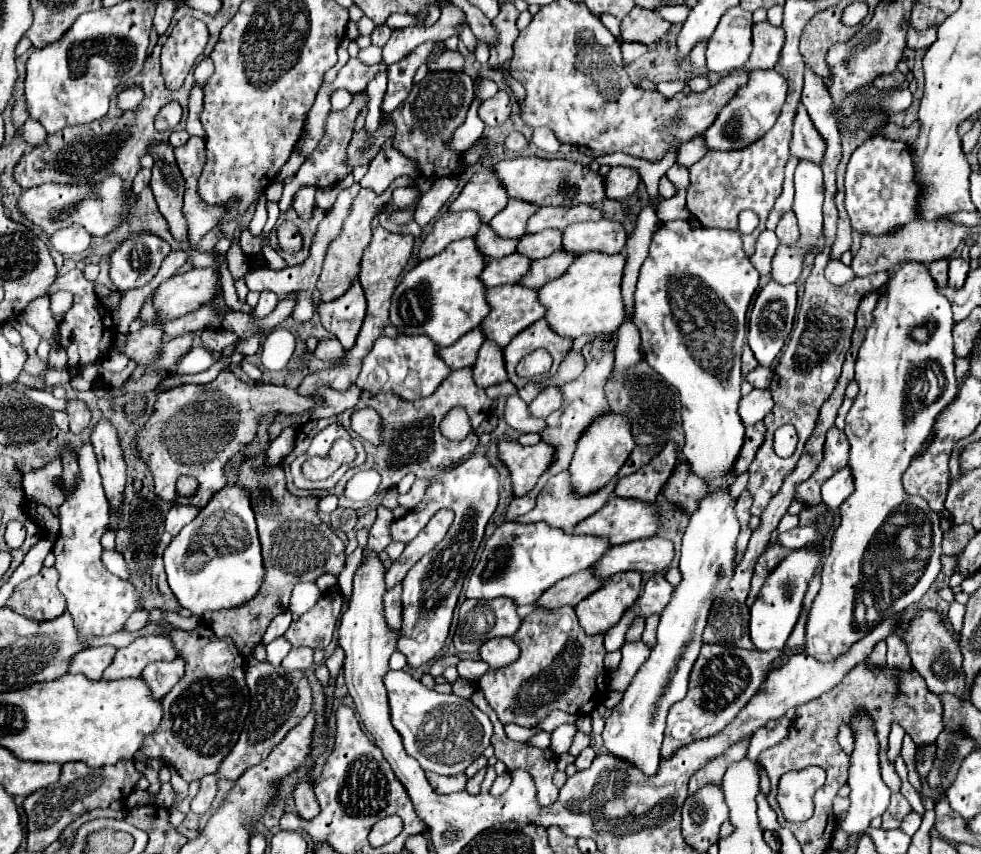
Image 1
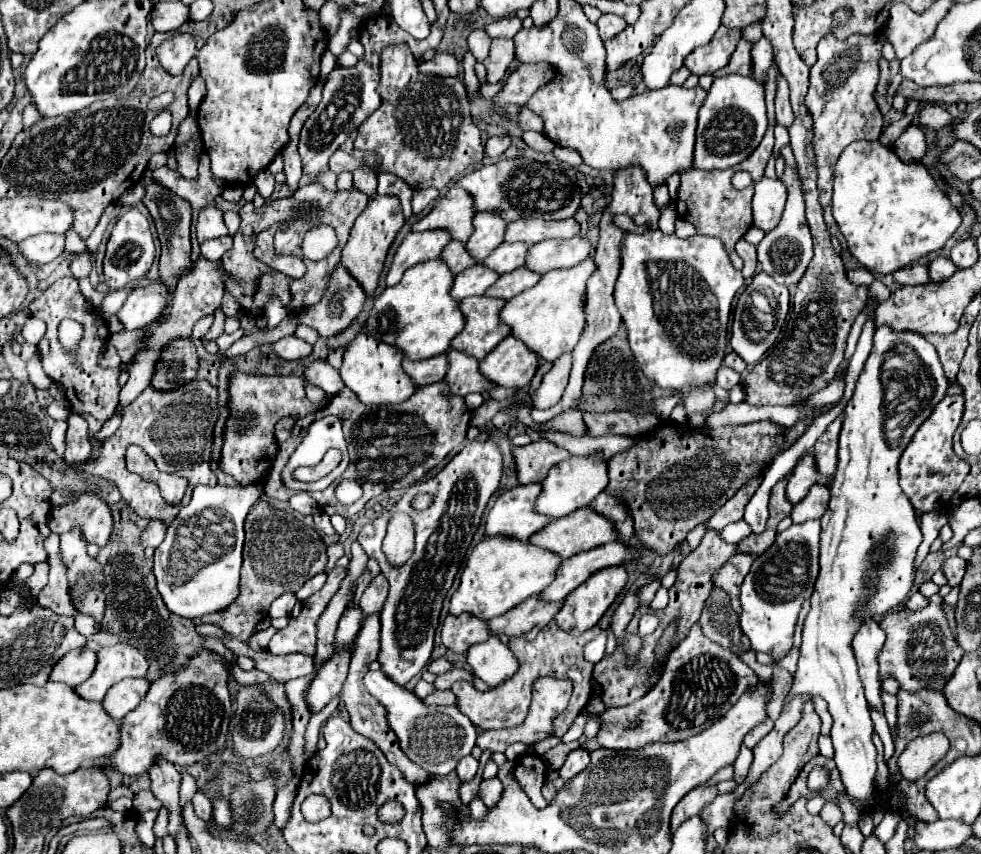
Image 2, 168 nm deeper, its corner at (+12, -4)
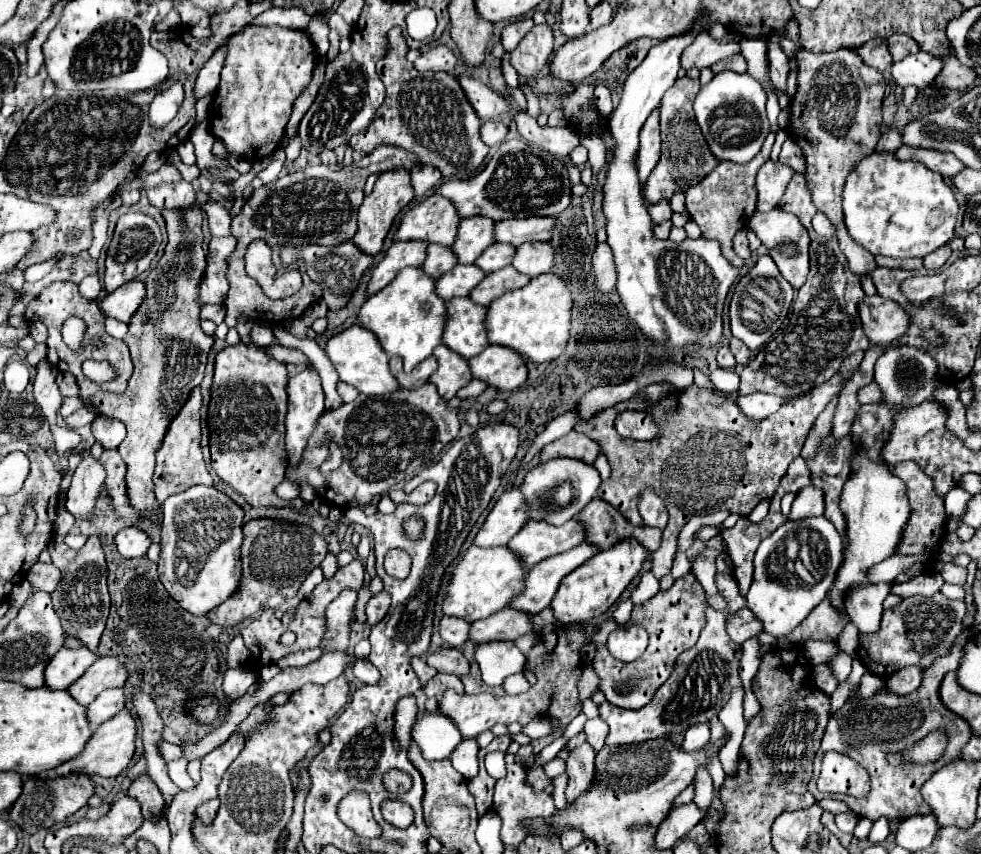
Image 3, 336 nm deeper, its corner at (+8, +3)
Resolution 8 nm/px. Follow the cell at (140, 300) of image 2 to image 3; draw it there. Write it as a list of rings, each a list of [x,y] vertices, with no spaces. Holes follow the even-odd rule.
[[[134,279],[132,283],[126,283],[124,287],[106,295],[98,303],[98,309],[104,317],[112,317],[122,323],[128,323],[134,311],[140,307],[142,299],[144,299],[144,283],[140,279]]]

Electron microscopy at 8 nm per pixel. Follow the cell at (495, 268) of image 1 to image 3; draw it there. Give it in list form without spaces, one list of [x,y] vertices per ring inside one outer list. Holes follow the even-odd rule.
[[[456,265],[452,271],[436,279],[436,295],[444,301],[452,297],[468,297],[480,279],[484,279],[484,273],[476,265]]]

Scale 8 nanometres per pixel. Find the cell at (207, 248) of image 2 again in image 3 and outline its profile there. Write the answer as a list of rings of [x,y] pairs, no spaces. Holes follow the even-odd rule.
[[[206,203],[200,205],[200,209],[208,215],[208,223],[210,223],[210,233],[214,237],[220,235],[230,235],[230,209],[222,203]]]

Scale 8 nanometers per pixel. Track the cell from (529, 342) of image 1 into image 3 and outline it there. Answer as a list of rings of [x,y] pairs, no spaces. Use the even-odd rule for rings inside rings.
[[[486,347],[480,355],[468,359],[468,367],[474,379],[484,381],[498,391],[514,391],[528,377],[526,361],[512,355],[506,347]]]

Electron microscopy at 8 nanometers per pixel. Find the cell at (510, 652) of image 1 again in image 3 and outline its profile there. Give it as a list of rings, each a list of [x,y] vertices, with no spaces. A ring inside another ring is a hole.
[[[512,641],[478,645],[474,657],[480,665],[482,681],[490,687],[502,685],[508,675],[522,673],[526,667],[526,657]]]

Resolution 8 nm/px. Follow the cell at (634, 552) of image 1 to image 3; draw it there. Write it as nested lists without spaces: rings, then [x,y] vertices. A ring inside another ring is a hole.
[[[580,543],[578,547],[566,553],[560,553],[560,555],[554,555],[552,559],[544,559],[536,563],[536,567],[526,571],[524,575],[524,591],[512,597],[508,607],[524,611],[528,615],[540,613],[550,605],[564,575],[580,567],[580,563],[588,561],[590,555],[596,555],[596,553],[598,551],[594,547],[588,547],[588,543]]]

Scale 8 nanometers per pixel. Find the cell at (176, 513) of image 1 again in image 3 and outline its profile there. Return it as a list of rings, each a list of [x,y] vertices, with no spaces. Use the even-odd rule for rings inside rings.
[[[138,527],[120,529],[120,531],[114,535],[116,551],[118,551],[122,557],[126,557],[126,559],[146,555],[150,543],[152,543],[152,541],[150,541],[150,535],[144,533],[142,529],[138,529]]]

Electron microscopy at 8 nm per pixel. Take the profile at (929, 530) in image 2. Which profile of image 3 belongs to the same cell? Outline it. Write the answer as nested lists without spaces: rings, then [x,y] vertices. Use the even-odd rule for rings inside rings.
[[[894,582],[856,585],[844,597],[844,609],[860,633],[874,633],[880,627],[882,601],[890,594]]]

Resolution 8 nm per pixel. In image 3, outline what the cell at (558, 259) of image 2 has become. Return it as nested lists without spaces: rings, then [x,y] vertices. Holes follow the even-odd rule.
[[[522,243],[516,247],[512,267],[528,277],[548,273],[552,267],[552,247],[548,243]]]

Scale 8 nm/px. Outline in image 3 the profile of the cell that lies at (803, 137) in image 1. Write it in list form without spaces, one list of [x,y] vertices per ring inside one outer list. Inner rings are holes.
[[[766,43],[766,59],[770,69],[770,81],[778,89],[786,89],[786,77],[788,77],[788,57],[784,55],[782,47],[778,43]]]

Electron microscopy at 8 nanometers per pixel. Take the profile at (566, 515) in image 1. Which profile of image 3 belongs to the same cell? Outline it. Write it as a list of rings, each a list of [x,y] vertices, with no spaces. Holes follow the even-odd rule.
[[[518,487],[506,491],[496,501],[494,509],[488,513],[484,525],[474,537],[474,545],[480,547],[500,547],[506,545],[516,531],[528,521],[528,509]]]

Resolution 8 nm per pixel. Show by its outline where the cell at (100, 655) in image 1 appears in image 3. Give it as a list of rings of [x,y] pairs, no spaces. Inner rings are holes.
[[[62,647],[44,669],[44,685],[50,689],[66,689],[98,659],[86,647],[66,649]]]

